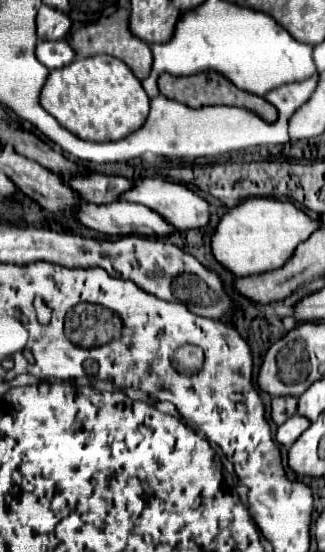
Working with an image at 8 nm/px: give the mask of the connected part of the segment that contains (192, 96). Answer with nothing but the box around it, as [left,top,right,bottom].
[158,70,278,122]

